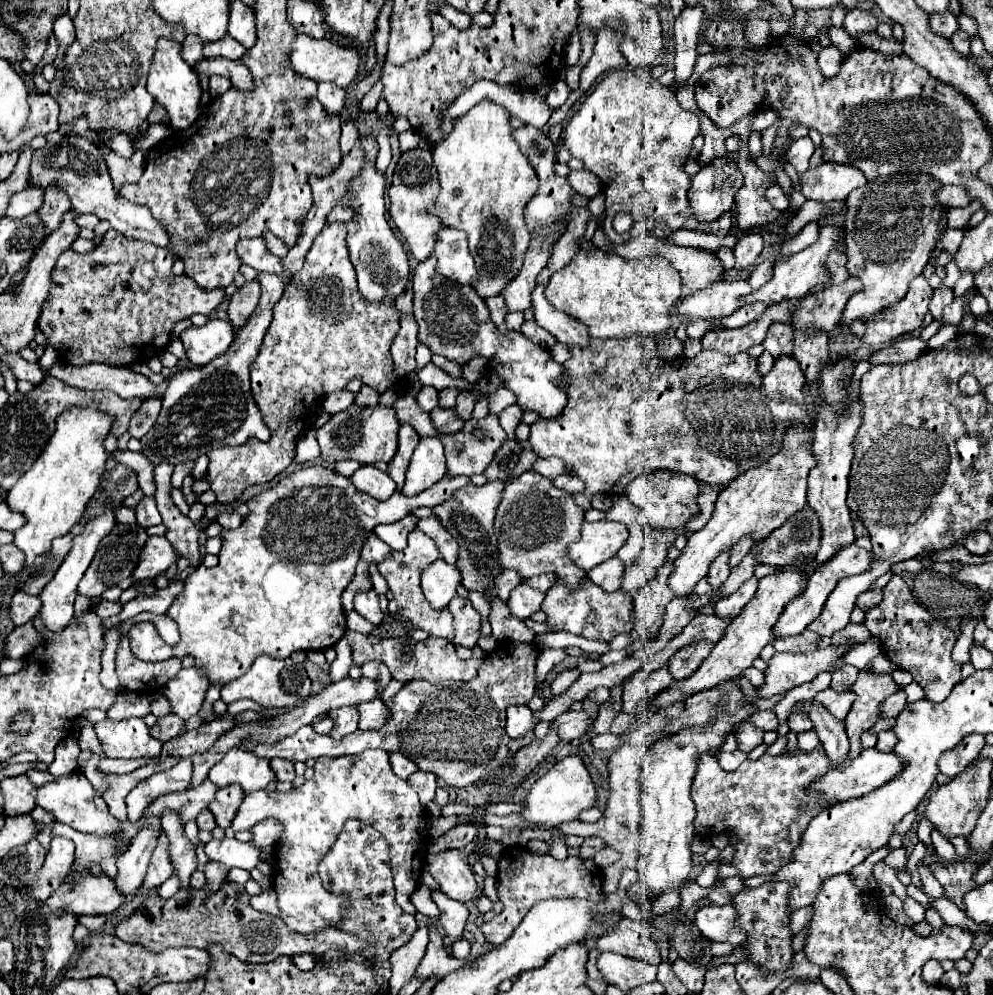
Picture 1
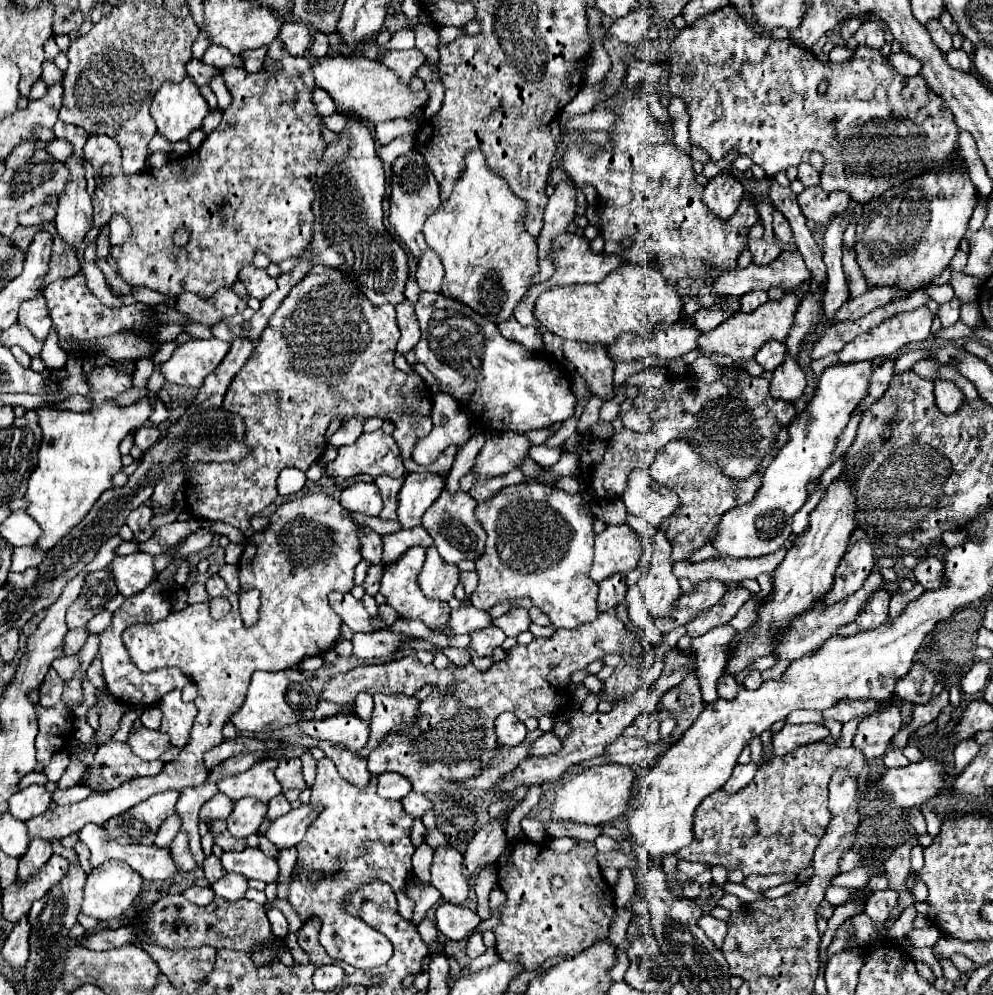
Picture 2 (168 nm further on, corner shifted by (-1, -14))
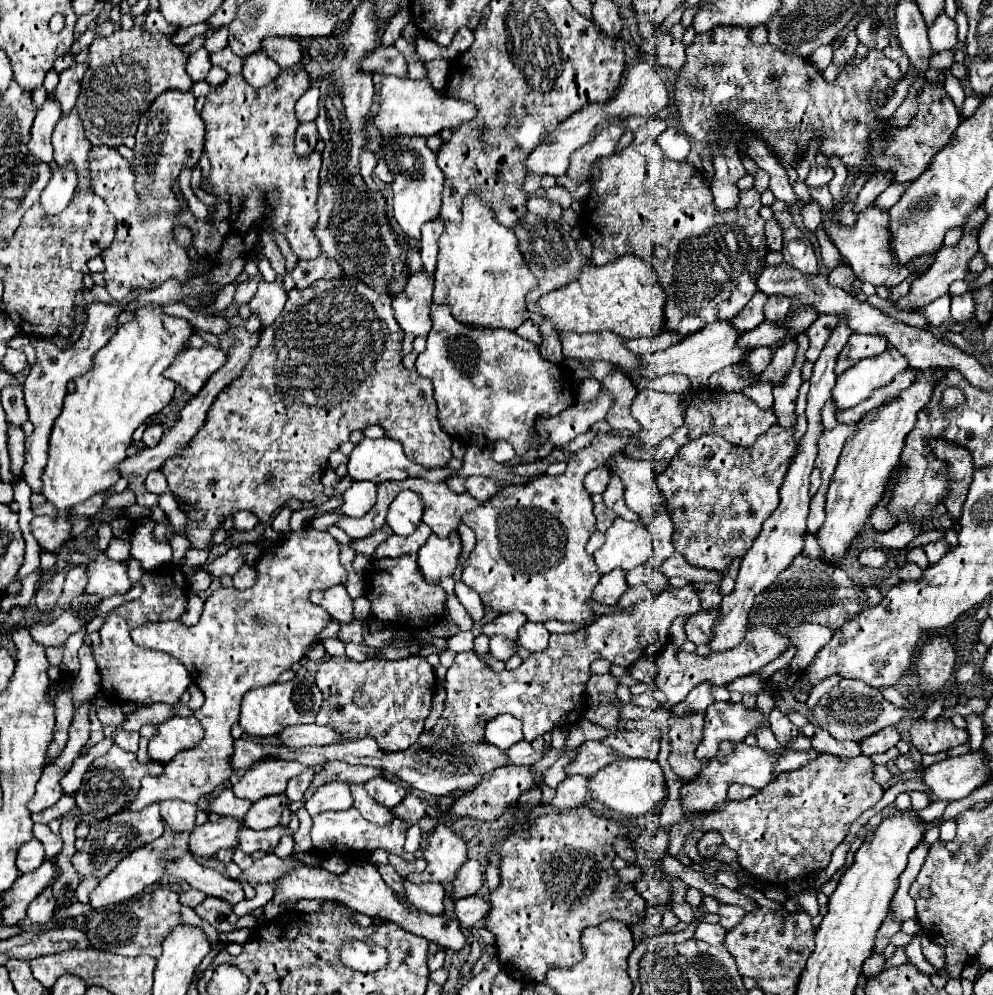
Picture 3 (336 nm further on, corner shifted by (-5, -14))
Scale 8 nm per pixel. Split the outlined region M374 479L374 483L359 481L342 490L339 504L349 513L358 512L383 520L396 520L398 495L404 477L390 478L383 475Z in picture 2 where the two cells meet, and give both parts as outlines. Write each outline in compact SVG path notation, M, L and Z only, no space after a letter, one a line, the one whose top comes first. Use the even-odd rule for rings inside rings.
M385 475L374 478L374 484L379 488L383 499L383 509L378 515L383 520L396 520L398 508L398 495L404 477L390 478Z
M357 482L342 490L339 504L349 513L358 512L365 516L378 516L383 509L383 499L379 488L373 482Z

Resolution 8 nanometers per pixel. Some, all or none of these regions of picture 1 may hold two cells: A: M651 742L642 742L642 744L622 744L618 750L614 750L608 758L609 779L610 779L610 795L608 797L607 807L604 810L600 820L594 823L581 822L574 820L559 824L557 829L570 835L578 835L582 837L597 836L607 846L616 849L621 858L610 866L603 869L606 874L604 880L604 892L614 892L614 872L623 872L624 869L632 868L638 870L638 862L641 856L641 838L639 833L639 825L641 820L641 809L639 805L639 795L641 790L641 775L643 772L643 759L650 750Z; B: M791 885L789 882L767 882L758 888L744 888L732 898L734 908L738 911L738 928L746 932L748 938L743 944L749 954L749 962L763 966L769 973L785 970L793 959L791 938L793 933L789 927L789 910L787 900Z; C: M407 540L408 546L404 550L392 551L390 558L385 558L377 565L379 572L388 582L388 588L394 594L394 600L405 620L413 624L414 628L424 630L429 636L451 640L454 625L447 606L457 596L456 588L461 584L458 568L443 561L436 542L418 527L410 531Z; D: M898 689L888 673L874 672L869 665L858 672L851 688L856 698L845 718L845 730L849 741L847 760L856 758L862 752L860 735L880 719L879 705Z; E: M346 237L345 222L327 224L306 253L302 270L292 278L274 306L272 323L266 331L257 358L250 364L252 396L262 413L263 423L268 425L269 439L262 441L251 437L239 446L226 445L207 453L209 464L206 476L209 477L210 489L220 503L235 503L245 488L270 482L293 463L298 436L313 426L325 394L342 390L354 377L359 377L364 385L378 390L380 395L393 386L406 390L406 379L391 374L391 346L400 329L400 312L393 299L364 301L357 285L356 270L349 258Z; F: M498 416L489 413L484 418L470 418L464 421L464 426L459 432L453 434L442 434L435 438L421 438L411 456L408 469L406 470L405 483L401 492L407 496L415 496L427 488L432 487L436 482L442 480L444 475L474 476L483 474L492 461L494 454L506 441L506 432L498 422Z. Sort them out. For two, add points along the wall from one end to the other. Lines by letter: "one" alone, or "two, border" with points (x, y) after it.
A: one
B: one
C: two, border (441, 559), (436, 559), (421, 572), (420, 588), (425, 599), (435, 609), (446, 609)
D: one
E: one
F: two, border (439, 438), (444, 450), (446, 474)

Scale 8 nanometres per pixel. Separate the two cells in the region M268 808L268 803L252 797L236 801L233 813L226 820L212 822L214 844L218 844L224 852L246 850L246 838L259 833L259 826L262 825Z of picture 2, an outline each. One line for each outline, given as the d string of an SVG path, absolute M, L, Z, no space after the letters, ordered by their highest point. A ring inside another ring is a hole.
M252 797L236 801L233 813L226 819L228 832L234 838L247 838L258 834L268 808L268 803Z
M214 820L212 822L211 833L214 844L218 844L224 852L242 852L247 848L246 838L234 838L228 832L226 820Z

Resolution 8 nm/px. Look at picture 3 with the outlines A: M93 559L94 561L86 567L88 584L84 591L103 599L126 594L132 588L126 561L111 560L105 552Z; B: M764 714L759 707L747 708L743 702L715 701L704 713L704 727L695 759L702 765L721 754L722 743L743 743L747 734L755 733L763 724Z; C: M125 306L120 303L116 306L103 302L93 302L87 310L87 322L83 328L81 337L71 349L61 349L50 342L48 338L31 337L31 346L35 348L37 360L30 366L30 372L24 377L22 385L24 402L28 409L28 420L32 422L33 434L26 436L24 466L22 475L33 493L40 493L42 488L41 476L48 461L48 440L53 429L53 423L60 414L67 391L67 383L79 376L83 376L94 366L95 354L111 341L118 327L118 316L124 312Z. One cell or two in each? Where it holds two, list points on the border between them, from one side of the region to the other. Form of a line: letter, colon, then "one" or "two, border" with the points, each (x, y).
A: one
B: one
C: one

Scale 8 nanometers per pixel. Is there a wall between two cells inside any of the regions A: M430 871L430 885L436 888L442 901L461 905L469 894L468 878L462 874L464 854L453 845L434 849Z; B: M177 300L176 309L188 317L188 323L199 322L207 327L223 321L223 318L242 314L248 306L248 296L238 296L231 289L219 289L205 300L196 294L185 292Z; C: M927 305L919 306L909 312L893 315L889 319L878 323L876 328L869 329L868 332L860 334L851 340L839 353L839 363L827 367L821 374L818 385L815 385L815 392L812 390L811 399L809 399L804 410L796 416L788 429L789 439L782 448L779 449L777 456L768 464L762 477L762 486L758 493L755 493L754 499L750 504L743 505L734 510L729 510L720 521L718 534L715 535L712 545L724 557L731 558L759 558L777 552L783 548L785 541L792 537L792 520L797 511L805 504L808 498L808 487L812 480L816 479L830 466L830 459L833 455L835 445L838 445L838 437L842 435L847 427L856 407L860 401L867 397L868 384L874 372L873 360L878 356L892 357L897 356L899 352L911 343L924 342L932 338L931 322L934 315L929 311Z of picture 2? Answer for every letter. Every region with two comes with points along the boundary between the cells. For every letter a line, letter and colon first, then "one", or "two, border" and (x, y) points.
A: one
B: one
C: two, border (871, 361), (865, 359), (839, 363)

